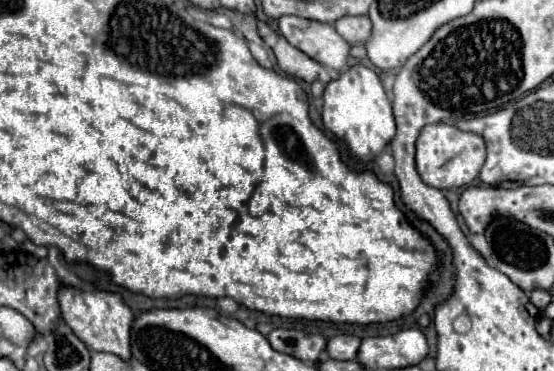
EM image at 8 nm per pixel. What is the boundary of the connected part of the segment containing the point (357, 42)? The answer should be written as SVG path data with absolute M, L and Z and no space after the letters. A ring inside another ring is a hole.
M344 17L336 23L336 31L350 45L350 55L354 59L360 59L366 55L366 41L372 35L370 17Z

